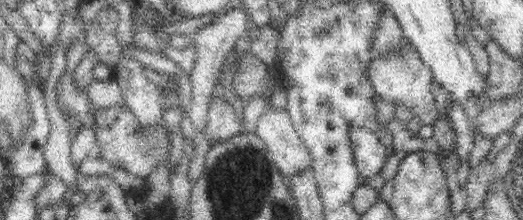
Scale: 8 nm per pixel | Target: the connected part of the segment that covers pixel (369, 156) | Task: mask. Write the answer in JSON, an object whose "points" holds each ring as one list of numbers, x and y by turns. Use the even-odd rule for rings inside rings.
{"points":[[351,130,353,153,362,181,367,183,372,177,381,173,388,151,373,131]]}

